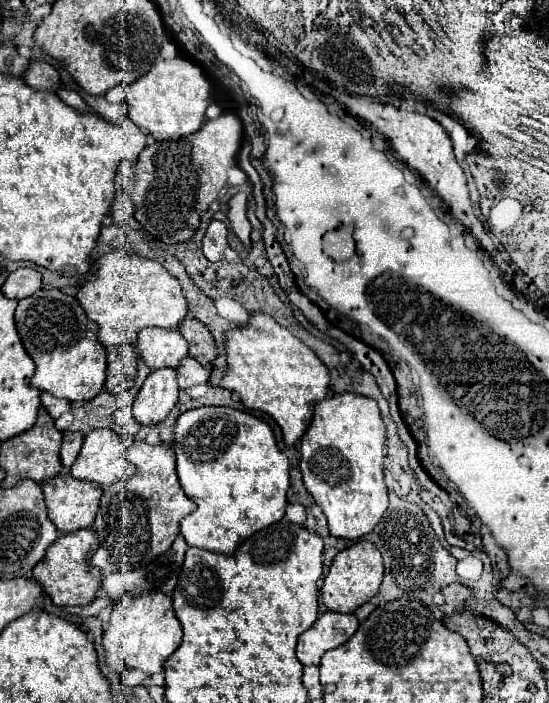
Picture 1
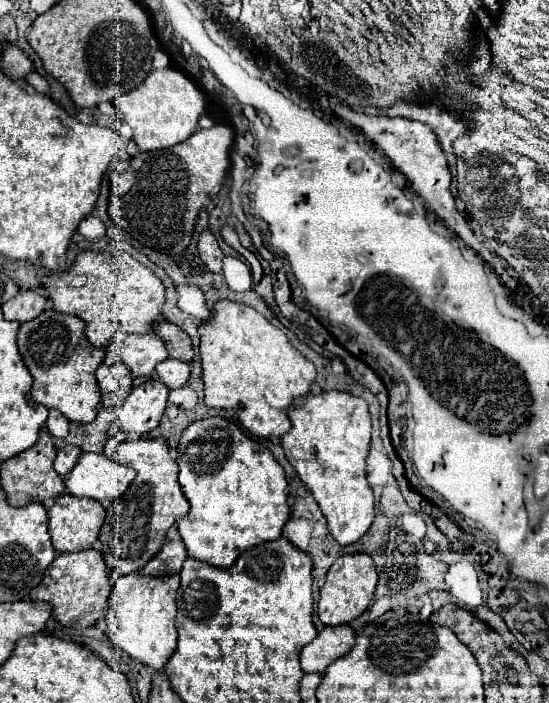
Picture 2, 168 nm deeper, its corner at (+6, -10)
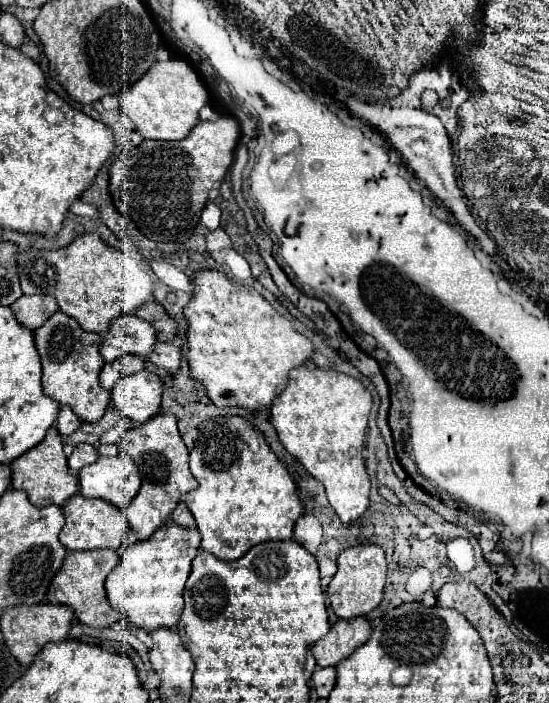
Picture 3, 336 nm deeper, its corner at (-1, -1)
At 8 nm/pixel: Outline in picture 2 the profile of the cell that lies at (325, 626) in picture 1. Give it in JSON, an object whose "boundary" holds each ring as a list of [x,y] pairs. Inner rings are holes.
{"boundary":[[[331,626],[323,628],[319,636],[301,650],[301,668],[303,672],[325,674],[327,666],[337,658],[345,656],[355,644],[355,632],[351,626]]]}

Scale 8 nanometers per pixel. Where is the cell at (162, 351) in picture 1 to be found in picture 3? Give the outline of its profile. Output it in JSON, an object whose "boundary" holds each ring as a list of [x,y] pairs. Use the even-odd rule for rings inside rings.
{"boundary":[[[126,313],[124,317],[118,317],[104,335],[102,357],[104,361],[114,361],[120,355],[134,353],[148,359],[152,345],[156,345],[156,331],[152,325],[136,315]]]}

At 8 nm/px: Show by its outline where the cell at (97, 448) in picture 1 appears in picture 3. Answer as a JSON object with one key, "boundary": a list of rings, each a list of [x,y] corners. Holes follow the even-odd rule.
{"boundary":[[[118,453],[114,457],[98,455],[96,463],[80,469],[78,481],[80,493],[84,497],[100,497],[118,505],[120,509],[124,509],[124,505],[130,505],[140,489],[138,467],[124,453]]]}

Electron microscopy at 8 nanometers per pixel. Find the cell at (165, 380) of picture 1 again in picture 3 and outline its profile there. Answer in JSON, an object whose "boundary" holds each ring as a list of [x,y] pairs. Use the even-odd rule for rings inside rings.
{"boundary":[[[140,371],[134,375],[126,375],[116,383],[112,401],[126,417],[130,417],[136,425],[142,425],[156,413],[160,413],[162,391],[164,387],[156,373]]]}

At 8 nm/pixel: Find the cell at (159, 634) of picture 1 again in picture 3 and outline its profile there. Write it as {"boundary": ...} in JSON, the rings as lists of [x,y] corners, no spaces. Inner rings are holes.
{"boundary":[[[166,521],[166,525],[158,529],[148,541],[136,541],[126,551],[118,567],[106,577],[106,595],[110,603],[128,617],[128,623],[132,623],[136,629],[146,631],[148,635],[160,627],[176,629],[184,609],[184,599],[182,599],[184,583],[190,575],[190,563],[198,555],[198,551],[200,551],[200,533],[196,529],[184,529],[180,525],[174,525],[172,521]]]}

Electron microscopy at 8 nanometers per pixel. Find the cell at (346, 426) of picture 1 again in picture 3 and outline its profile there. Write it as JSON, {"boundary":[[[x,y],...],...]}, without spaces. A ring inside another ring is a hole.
{"boundary":[[[310,365],[290,373],[288,387],[270,409],[282,445],[314,479],[324,483],[332,509],[346,525],[360,519],[370,505],[370,477],[362,455],[370,411],[372,395],[358,379]]]}

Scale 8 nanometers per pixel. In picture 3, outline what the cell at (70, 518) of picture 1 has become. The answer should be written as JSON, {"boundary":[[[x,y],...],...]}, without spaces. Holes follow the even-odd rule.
{"boundary":[[[80,493],[70,497],[66,505],[62,505],[66,523],[60,533],[60,541],[70,551],[86,551],[86,549],[118,549],[126,539],[128,519],[124,511],[104,499],[88,499]]]}

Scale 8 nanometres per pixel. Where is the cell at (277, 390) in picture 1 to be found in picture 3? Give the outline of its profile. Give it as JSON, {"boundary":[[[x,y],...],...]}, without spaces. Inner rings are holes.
{"boundary":[[[200,271],[194,275],[194,285],[196,293],[184,309],[188,319],[188,365],[192,377],[204,383],[206,393],[216,407],[238,405],[252,411],[268,409],[286,389],[288,373],[312,359],[312,343],[300,335],[256,289],[232,283],[222,271]]]}

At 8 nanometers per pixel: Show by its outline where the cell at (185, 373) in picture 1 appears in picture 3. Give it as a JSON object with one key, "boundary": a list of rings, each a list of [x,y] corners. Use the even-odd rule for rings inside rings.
{"boundary":[[[156,343],[154,351],[148,357],[154,365],[158,365],[160,369],[168,371],[170,375],[174,375],[180,369],[180,359],[182,359],[182,351],[172,345],[172,343]]]}

